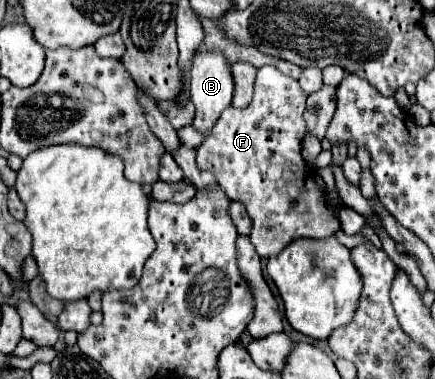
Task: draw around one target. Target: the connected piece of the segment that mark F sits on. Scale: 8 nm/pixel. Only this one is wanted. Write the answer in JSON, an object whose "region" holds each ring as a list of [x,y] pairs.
{"region":[[[265,65],[257,69],[251,105],[247,109],[227,107],[209,139],[197,147],[197,167],[211,171],[225,193],[247,207],[253,221],[251,243],[263,259],[277,255],[299,237],[325,239],[341,231],[323,189],[305,185],[307,169],[301,157],[305,101],[307,95],[301,91],[299,81],[283,75],[275,65]]]}

